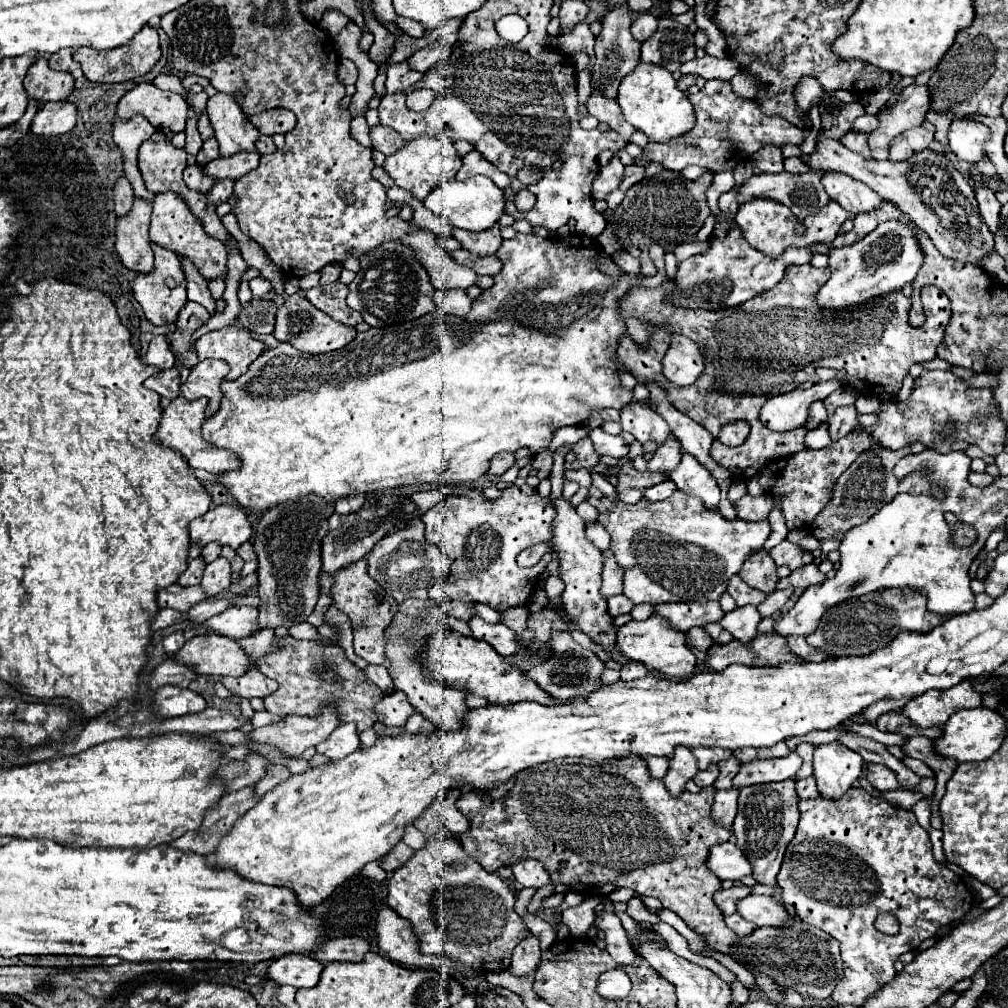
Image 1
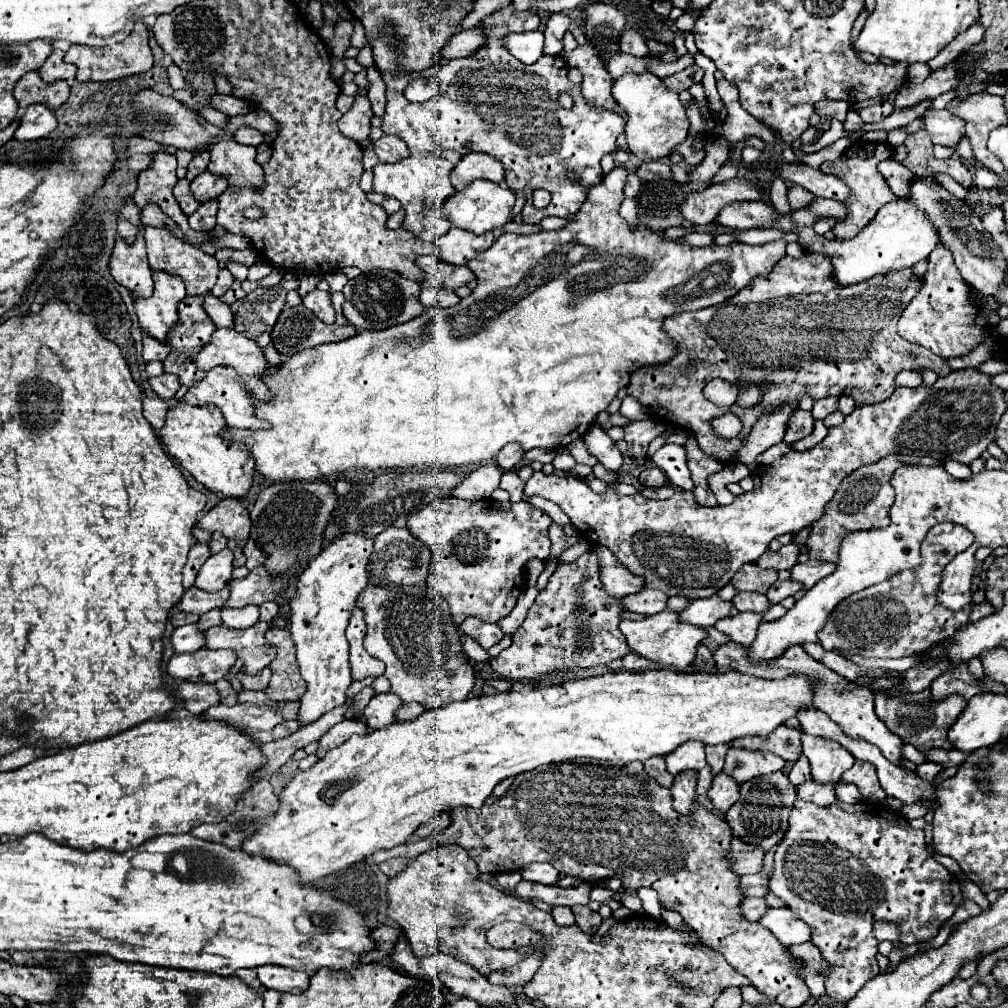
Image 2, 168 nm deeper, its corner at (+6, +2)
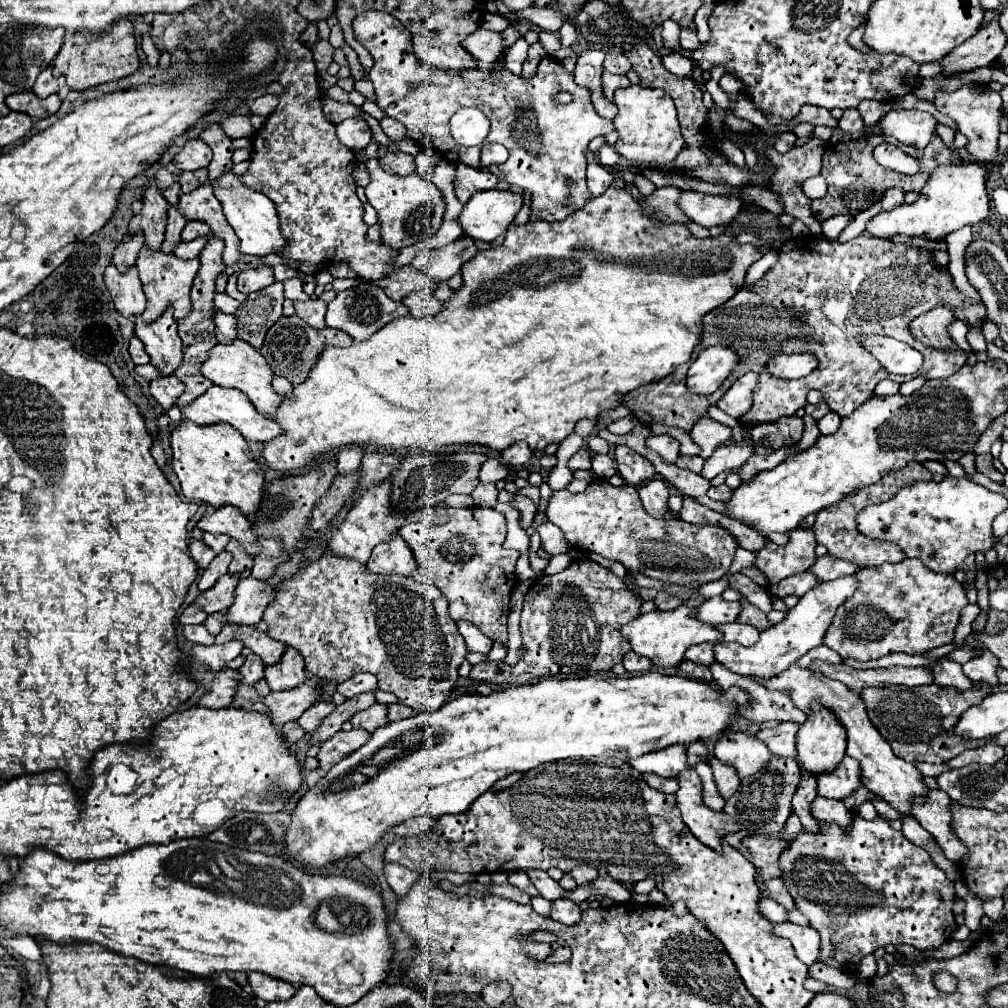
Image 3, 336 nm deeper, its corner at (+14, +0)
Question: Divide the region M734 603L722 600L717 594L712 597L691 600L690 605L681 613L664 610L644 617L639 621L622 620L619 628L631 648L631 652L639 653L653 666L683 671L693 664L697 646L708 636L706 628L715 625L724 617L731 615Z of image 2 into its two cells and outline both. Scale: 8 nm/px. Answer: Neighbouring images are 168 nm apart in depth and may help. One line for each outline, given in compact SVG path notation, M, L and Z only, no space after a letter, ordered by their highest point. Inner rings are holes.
M717 594L712 597L691 600L690 605L680 613L680 620L696 627L709 628L724 617L731 615L734 603L722 600Z
M669 610L646 616L639 621L622 620L619 628L631 652L639 653L651 661L653 666L677 671L683 671L693 664L697 646L708 636L706 628L685 623L680 620L679 612Z

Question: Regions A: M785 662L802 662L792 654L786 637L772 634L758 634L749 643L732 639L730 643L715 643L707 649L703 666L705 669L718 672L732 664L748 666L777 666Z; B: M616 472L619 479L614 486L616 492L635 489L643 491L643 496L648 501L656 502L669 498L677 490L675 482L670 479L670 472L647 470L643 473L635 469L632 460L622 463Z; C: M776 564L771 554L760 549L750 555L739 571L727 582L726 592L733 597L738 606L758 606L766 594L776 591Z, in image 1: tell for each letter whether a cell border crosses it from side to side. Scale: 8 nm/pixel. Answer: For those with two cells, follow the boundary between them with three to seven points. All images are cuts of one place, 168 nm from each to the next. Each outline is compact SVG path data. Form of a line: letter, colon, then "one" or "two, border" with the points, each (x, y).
A: one
B: two, border (669, 479), (664, 479), (642, 490)
C: two, border (739, 574), (745, 582), (754, 588), (758, 588), (765, 594)

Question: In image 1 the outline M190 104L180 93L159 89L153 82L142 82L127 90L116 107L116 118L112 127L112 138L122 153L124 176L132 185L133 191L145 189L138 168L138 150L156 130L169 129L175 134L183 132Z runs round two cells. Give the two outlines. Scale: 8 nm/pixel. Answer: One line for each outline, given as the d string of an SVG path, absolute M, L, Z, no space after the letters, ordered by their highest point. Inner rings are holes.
M142 82L127 90L116 107L116 117L123 120L140 114L156 130L183 132L190 104L180 93L159 89L153 82Z
M135 114L127 120L115 118L111 130L112 138L122 153L124 176L132 185L133 191L145 189L138 168L138 150L155 131L155 127L140 114Z

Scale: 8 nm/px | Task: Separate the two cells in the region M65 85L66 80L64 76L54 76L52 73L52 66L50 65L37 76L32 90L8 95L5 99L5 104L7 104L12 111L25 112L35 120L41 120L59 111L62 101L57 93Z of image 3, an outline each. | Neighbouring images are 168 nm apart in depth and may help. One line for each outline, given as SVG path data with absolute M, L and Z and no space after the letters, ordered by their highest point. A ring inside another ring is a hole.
M50 65L37 76L32 90L37 94L37 97L46 98L52 95L52 93L58 93L65 85L66 80L64 76L54 76L52 66Z
M33 90L8 95L5 104L12 111L25 112L35 120L41 120L59 111L62 101L57 93L40 98Z

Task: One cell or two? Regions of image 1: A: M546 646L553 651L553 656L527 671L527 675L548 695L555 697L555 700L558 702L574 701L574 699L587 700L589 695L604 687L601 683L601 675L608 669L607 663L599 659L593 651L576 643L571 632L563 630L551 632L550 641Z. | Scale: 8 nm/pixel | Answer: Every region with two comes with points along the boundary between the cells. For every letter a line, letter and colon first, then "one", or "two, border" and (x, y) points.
A: one

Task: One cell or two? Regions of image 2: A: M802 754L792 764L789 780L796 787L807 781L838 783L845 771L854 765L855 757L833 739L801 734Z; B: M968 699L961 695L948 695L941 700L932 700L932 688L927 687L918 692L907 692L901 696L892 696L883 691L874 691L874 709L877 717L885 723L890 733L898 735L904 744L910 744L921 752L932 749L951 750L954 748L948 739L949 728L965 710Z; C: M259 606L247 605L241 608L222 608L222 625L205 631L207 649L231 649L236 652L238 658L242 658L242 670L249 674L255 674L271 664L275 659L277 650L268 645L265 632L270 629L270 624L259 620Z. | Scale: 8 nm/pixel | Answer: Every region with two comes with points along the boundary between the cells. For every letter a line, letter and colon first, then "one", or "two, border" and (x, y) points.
A: two, border (802, 754), (808, 762), (812, 779)
B: one
C: two, border (259, 620), (245, 628), (232, 628), (222, 624)

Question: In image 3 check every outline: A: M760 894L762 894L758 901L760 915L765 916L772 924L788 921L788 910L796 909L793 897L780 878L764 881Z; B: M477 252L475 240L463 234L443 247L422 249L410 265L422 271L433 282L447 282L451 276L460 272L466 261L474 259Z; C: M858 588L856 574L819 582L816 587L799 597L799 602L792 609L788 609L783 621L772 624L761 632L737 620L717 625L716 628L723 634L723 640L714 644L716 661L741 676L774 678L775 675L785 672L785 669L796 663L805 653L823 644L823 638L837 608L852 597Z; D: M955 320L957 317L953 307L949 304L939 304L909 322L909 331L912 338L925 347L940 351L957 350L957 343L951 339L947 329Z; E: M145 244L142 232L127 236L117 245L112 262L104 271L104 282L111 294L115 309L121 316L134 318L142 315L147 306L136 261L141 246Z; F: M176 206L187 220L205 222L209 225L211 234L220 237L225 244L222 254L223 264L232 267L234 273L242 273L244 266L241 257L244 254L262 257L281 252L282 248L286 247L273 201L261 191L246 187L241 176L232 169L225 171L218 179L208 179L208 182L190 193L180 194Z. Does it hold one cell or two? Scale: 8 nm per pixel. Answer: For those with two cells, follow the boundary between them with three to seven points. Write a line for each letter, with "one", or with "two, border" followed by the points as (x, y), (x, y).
A: two, border (762, 895), (764, 894), (768, 898), (772, 898), (788, 909)
B: one
C: two, border (759, 632), (756, 641), (750, 645), (737, 642), (722, 642)
D: one
E: two, border (111, 262), (120, 271), (133, 264), (135, 265)
F: two, border (208, 181), (212, 194), (221, 205), (225, 220), (239, 240), (238, 249), (243, 254)

